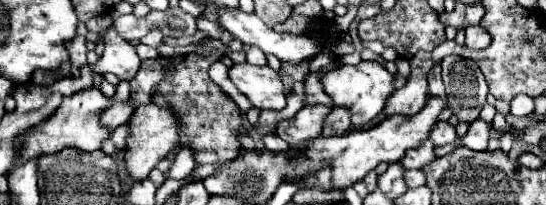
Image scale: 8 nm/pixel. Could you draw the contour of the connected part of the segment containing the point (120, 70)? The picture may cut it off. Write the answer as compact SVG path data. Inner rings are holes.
M109 28L105 34L105 52L99 62L93 64L93 70L97 74L115 74L119 80L133 80L139 70L139 56L135 54L135 48L125 42L123 38L117 38L113 30Z

